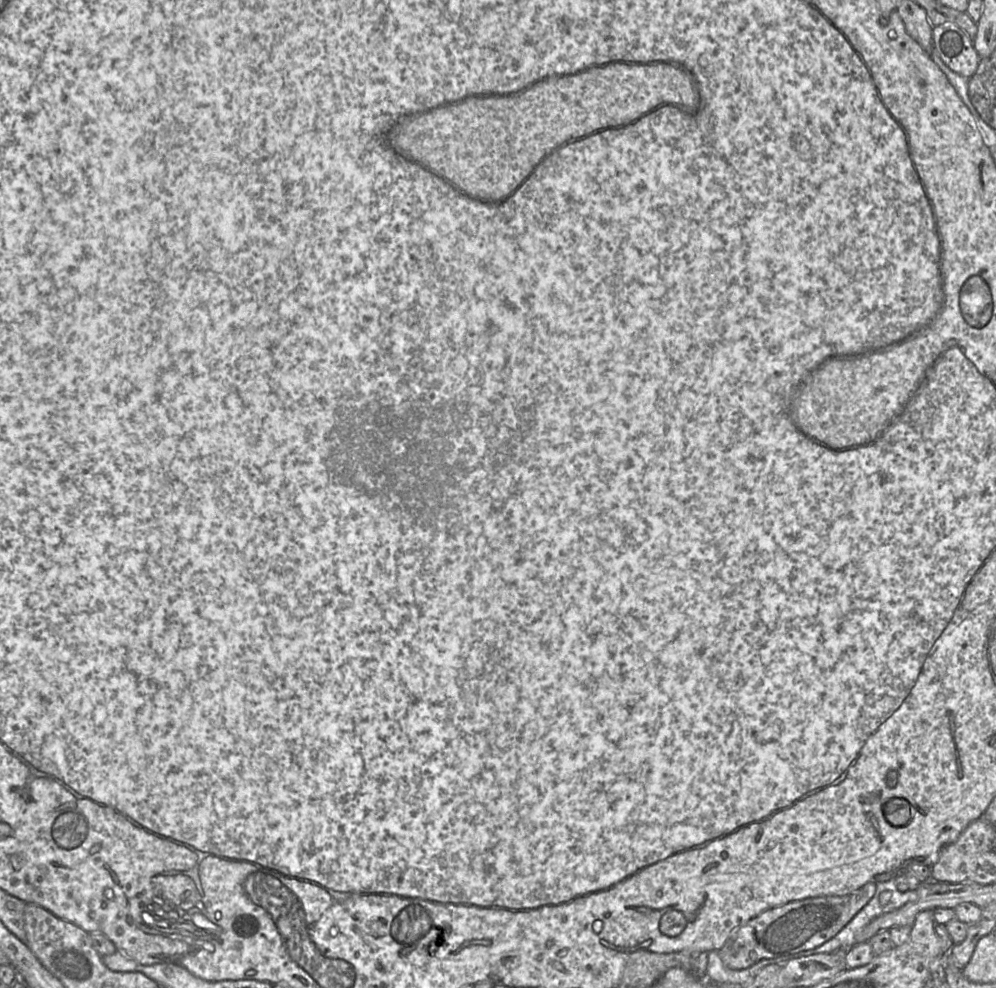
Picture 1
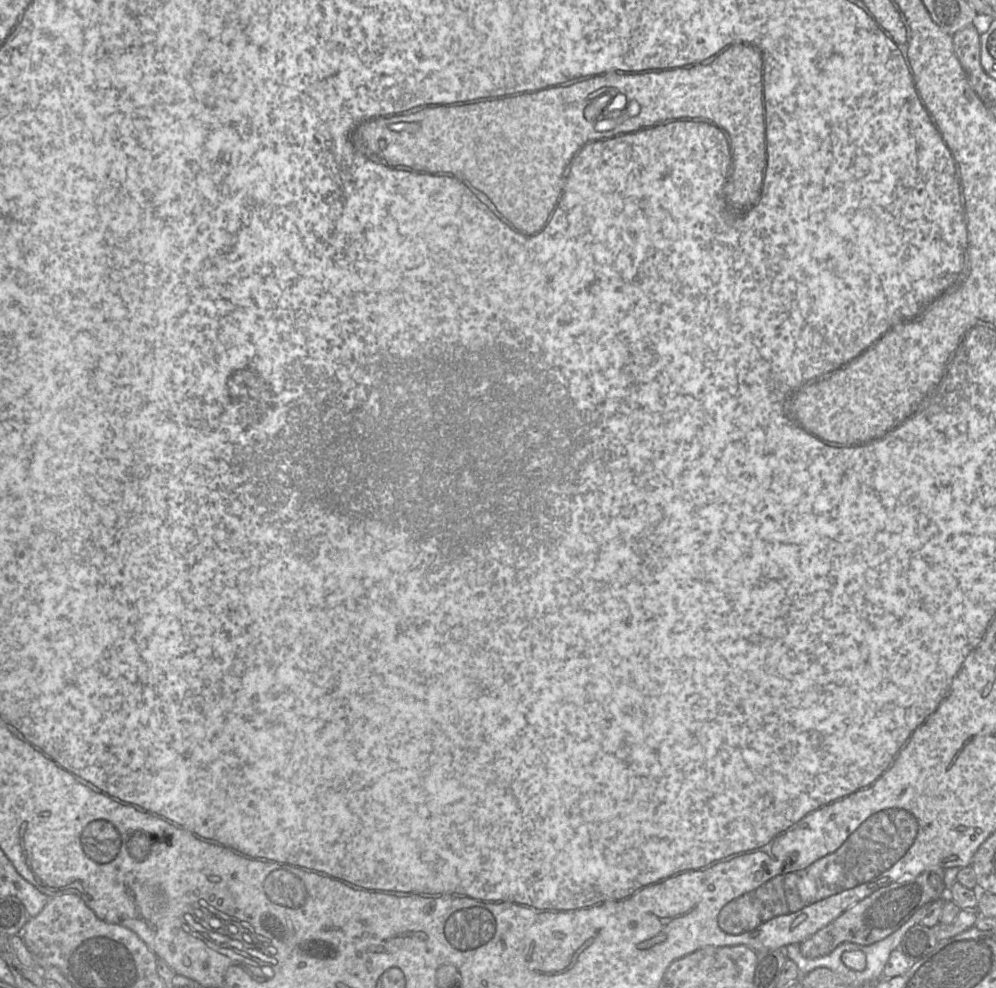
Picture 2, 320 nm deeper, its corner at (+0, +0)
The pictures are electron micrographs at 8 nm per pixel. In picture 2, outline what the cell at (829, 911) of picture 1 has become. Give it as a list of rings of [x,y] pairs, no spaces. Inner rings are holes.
[[[943,868],[931,869],[917,877],[876,890],[799,944],[801,954],[813,959],[829,954],[846,942],[867,946],[883,940],[897,931],[923,906],[938,899],[947,899],[943,876]]]

